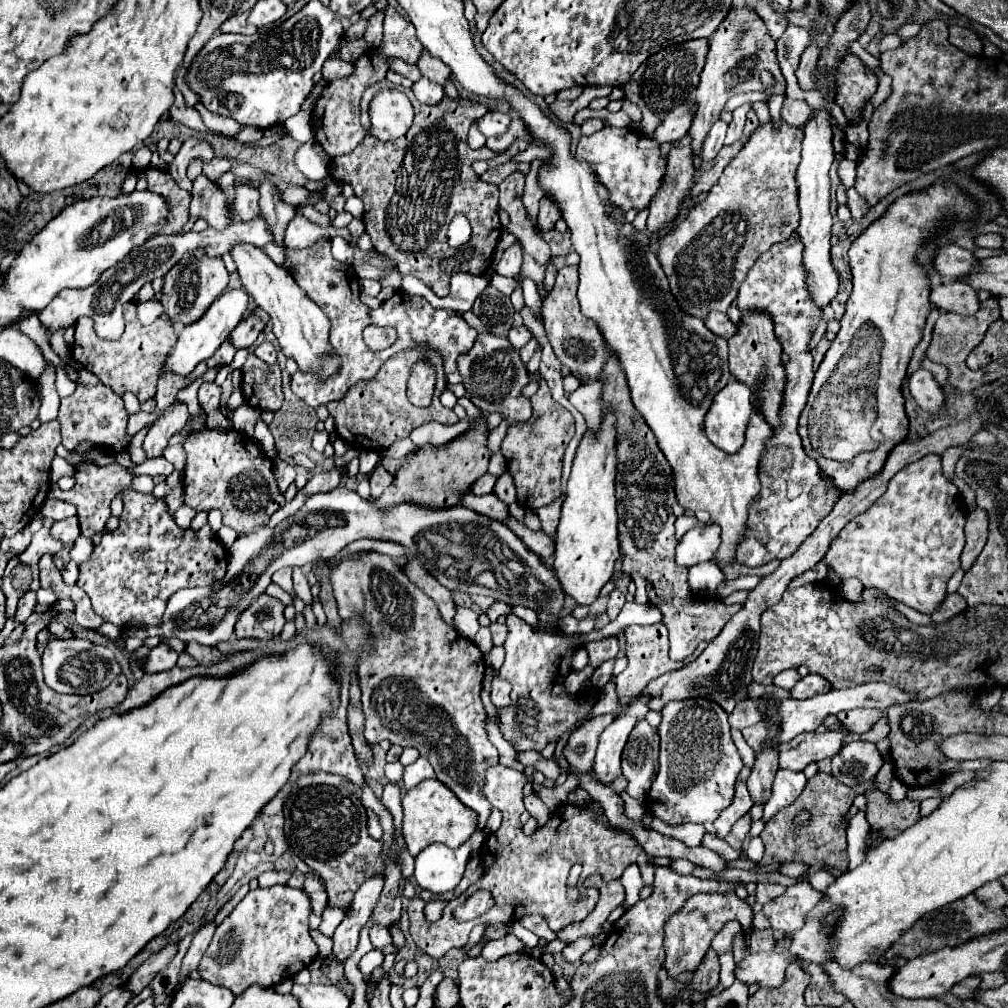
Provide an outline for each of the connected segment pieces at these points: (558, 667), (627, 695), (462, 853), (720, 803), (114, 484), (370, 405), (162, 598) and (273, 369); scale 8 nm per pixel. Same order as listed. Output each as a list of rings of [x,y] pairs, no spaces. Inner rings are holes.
[[[509,615],[505,625],[509,635],[503,643],[505,663],[499,669],[499,675],[513,685],[513,691],[511,705],[497,709],[497,723],[503,737],[515,747],[517,753],[529,749],[541,751],[547,743],[559,741],[569,729],[573,729],[573,725],[585,721],[585,713],[591,709],[591,705],[583,703],[583,693],[567,697],[563,687],[571,657],[575,653],[571,645],[573,635],[565,635],[561,631],[541,633],[521,621],[517,615]]]
[[[655,623],[655,625],[647,625],[647,627],[641,627],[641,625],[631,625],[631,627],[625,627],[623,629],[623,635],[625,635],[625,653],[627,653],[627,667],[625,671],[621,671],[617,677],[615,677],[615,685],[617,685],[617,693],[619,693],[619,703],[625,707],[625,701],[629,701],[633,697],[633,693],[637,695],[653,677],[659,677],[661,673],[667,673],[667,671],[675,671],[679,669],[679,665],[687,665],[691,663],[693,659],[697,659],[699,653],[703,653],[703,649],[707,647],[707,643],[701,643],[697,647],[697,651],[693,651],[693,655],[689,655],[689,659],[683,659],[683,661],[671,661],[669,657],[669,639],[667,639],[667,627],[663,623]]]
[[[485,830],[476,831],[459,847],[449,849],[441,843],[425,847],[415,857],[415,881],[421,889],[427,889],[435,895],[453,891],[465,871],[467,859],[475,847],[481,847],[487,840]]]
[[[671,701],[665,705],[663,721],[659,725],[661,737],[661,755],[659,755],[659,773],[649,789],[647,809],[671,827],[679,827],[685,823],[711,823],[719,817],[719,813],[731,805],[735,797],[735,781],[743,767],[743,761],[737,753],[737,747],[729,733],[727,713],[713,705],[711,701]]]
[[[83,463],[83,465],[79,465],[79,469],[75,473],[75,487],[73,489],[63,491],[52,484],[47,496],[75,505],[77,507],[77,519],[79,519],[81,535],[85,535],[85,537],[91,539],[93,535],[97,535],[97,533],[103,531],[105,521],[111,517],[111,511],[109,511],[111,499],[119,493],[121,485],[131,485],[131,479],[133,477],[127,473],[127,469],[121,467],[121,465],[117,465],[117,463],[107,465],[107,467],[95,467],[95,465]]]
[[[403,351],[393,355],[377,373],[377,377],[373,381],[369,381],[369,385],[361,385],[361,389],[353,389],[353,393],[345,395],[345,401],[335,401],[329,403],[329,415],[335,419],[335,433],[351,447],[357,449],[357,443],[361,445],[361,449],[375,449],[375,451],[385,451],[393,441],[409,437],[409,433],[415,427],[421,427],[423,423],[429,421],[439,421],[443,425],[453,425],[459,421],[459,417],[453,413],[453,409],[447,409],[439,403],[439,395],[447,389],[447,381],[443,375],[443,357],[435,351]],[[421,357],[429,359],[431,365],[437,369],[437,387],[435,387],[435,395],[433,395],[433,403],[429,409],[417,409],[413,405],[409,405],[407,397],[405,397],[405,385],[409,379],[409,369],[421,361]]]
[[[133,487],[121,489],[119,495],[123,497],[119,527],[113,532],[104,533],[99,545],[95,545],[91,559],[79,565],[77,587],[81,587],[89,595],[95,613],[117,627],[157,625],[157,621],[161,621],[161,613],[165,611],[165,601],[169,599],[169,593],[175,593],[181,587],[213,585],[213,581],[225,575],[227,551],[219,543],[217,535],[211,535],[211,539],[203,539],[191,529],[179,529],[173,517],[167,513],[163,499],[157,501],[153,495],[139,493]]]
[[[249,355],[247,363],[243,365],[241,391],[249,405],[263,411],[277,411],[283,403],[279,365],[265,365],[255,355]]]

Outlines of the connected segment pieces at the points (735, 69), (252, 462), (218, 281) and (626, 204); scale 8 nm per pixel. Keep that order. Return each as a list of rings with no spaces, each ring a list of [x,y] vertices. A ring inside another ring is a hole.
[[[731,9],[729,17],[721,23],[721,29],[717,29],[717,33],[711,37],[709,57],[707,57],[705,69],[701,73],[701,83],[695,91],[699,109],[697,109],[693,125],[689,129],[695,165],[701,161],[699,157],[701,157],[703,141],[705,141],[711,125],[719,119],[719,113],[723,111],[725,103],[737,93],[765,91],[765,87],[759,79],[761,71],[771,71],[771,75],[775,77],[775,85],[771,89],[775,89],[779,93],[785,89],[785,79],[781,75],[779,63],[775,57],[775,41],[771,39],[763,21],[755,13],[747,13],[747,9]]]
[[[205,429],[203,433],[191,435],[183,447],[187,451],[187,465],[183,469],[183,497],[195,511],[219,509],[223,513],[223,525],[243,535],[259,525],[265,525],[269,517],[283,507],[285,499],[273,477],[273,461],[265,457],[255,439],[235,429]]]
[[[197,247],[191,253],[185,253],[177,265],[165,275],[165,285],[163,285],[163,309],[165,315],[173,323],[183,323],[189,325],[197,319],[203,317],[203,313],[209,309],[209,305],[225,291],[229,283],[229,273],[221,261],[221,257],[207,257],[203,247]]]
[[[603,127],[589,137],[581,137],[577,143],[575,159],[587,161],[591,165],[599,183],[607,187],[611,205],[621,209],[623,213],[627,213],[629,209],[647,209],[651,205],[651,199],[657,195],[667,171],[667,157],[661,155],[661,145],[657,141],[631,129],[617,127]]]

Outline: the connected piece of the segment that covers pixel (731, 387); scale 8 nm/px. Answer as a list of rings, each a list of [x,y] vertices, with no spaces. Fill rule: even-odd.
[[[729,381],[715,397],[713,403],[705,415],[705,433],[713,445],[723,449],[725,453],[737,453],[745,441],[745,429],[747,421],[751,417],[753,405],[751,405],[751,391],[747,385],[739,381]]]

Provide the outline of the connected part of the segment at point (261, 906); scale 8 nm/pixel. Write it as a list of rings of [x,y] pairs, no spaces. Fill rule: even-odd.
[[[275,885],[249,891],[217,927],[197,973],[215,985],[231,989],[235,995],[243,993],[253,983],[273,987],[281,981],[293,979],[317,957],[317,945],[311,939],[307,925],[309,913],[311,903],[303,889]]]

